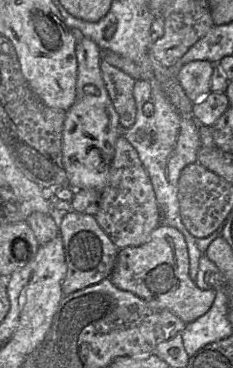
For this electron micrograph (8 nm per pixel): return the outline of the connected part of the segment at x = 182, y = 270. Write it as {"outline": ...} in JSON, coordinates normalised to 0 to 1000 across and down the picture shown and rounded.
{"outline":[[[687,606],[644,636],[635,655],[601,668],[511,677],[476,766],[511,785],[554,791],[682,845],[721,842],[798,880],[876,856],[910,832],[927,785],[867,788],[820,761],[815,701],[790,639],[751,617]]]}

